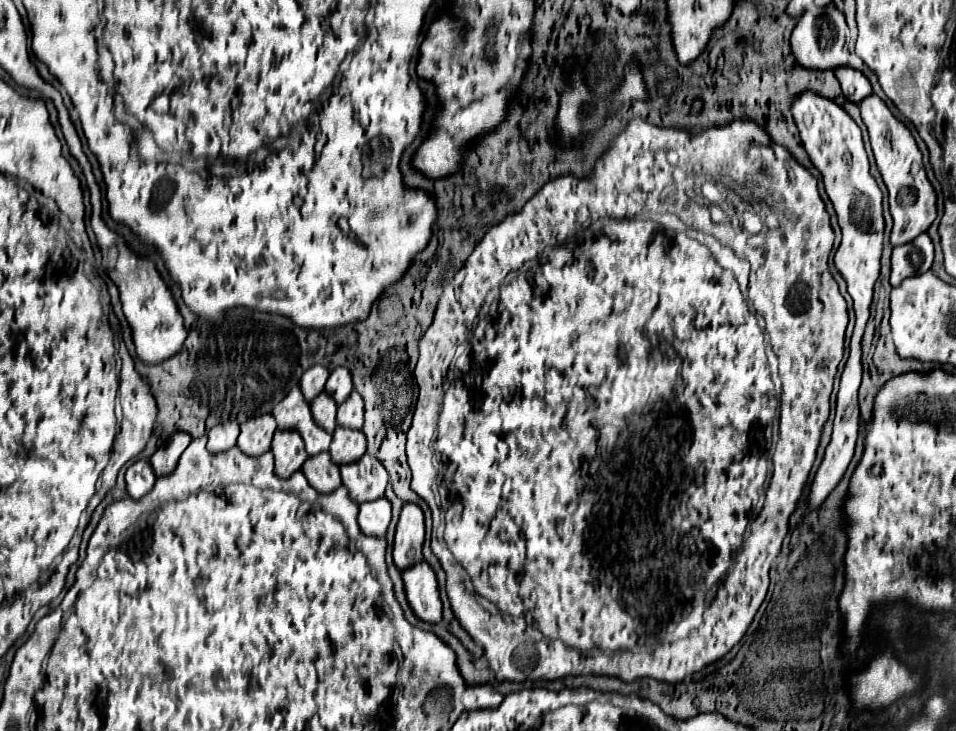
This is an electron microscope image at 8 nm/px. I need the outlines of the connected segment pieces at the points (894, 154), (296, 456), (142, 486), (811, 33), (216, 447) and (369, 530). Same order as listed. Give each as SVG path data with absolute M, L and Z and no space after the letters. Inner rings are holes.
M873 93L873 95L865 97L859 107L861 107L863 123L867 125L867 131L869 131L875 163L889 189L891 217L895 221L893 231L891 231L891 245L897 247L897 245L903 245L903 243L915 239L919 233L929 229L929 225L935 221L935 215L937 215L937 207L935 207L937 195L925 175L921 151L917 149L917 143L915 143L911 131L899 119L893 117L893 113L885 105L885 101Z
M279 429L273 437L271 451L275 455L275 473L281 479L287 479L293 471L301 469L303 461L309 457L303 449L303 439L295 433L295 429Z
M139 459L139 461L135 461L135 463L127 469L125 479L127 479L127 491L129 491L129 497L141 499L143 495L147 495L147 493L153 489L155 473L153 473L149 461Z
M829 3L821 15L815 15L815 7L807 7L803 15L797 19L797 25L791 33L791 49L795 59L803 67L819 67L819 69L835 69L839 65L847 65L849 53L845 49L845 41L849 35L849 27L845 23L843 11L837 9L835 3Z
M237 421L219 423L219 425L215 425L215 427L209 431L207 449L209 449L211 453L227 451L227 449L235 447L237 437L239 437L239 423L237 423Z
M387 497L359 505L359 527L367 535L385 537L391 523L391 503Z

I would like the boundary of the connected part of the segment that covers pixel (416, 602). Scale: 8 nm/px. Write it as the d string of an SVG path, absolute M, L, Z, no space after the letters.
M427 561L403 571L405 593L415 615L427 623L443 619L443 603L439 597L439 583L433 567Z

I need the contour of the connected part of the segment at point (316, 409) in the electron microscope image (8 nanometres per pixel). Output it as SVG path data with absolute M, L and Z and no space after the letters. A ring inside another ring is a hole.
M321 393L311 401L311 415L315 417L315 421L319 421L319 425L323 425L323 429L327 429L327 433L335 431L337 403L331 401L331 397L327 393Z

